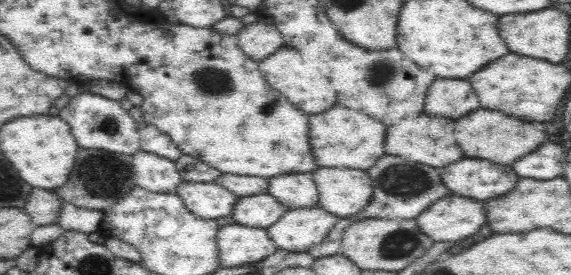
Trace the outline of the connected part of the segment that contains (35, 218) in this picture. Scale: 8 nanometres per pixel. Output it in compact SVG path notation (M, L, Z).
M32 187L23 209L35 227L52 225L58 218L61 199L48 190Z

